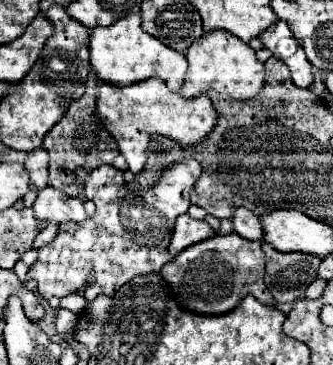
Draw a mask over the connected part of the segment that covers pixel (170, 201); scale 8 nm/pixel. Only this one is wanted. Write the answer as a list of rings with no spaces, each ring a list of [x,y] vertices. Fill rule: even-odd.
[[[186,157],[162,169],[160,179],[148,189],[130,191],[120,169],[112,165],[92,169],[84,179],[84,193],[96,203],[96,213],[82,225],[62,223],[56,239],[38,251],[38,259],[28,271],[28,277],[38,281],[38,293],[52,299],[82,291],[88,301],[94,301],[98,295],[114,295],[136,275],[158,273],[172,259],[168,253],[172,227],[176,217],[188,211],[190,189],[200,171],[200,163]],[[90,275],[94,275],[92,283],[88,283]]]

